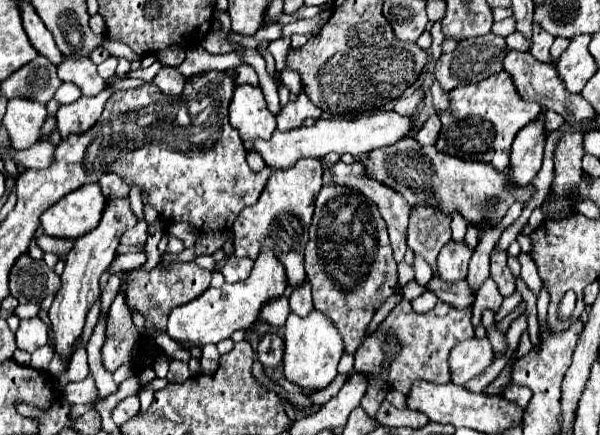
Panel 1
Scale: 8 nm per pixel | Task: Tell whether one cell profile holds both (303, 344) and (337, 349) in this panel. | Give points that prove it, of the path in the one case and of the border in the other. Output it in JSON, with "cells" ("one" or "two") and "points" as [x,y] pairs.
{"cells":"one","points":[[314,344]]}

